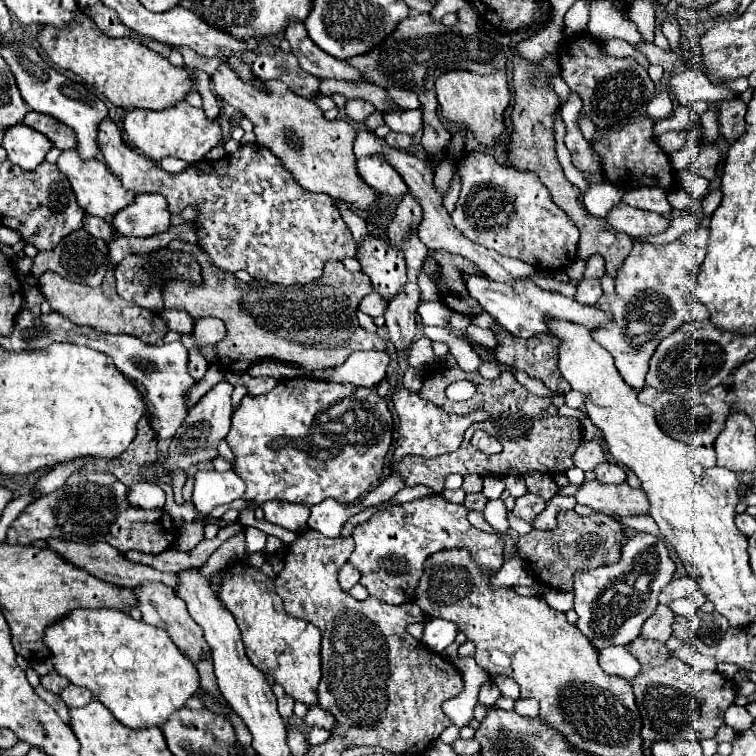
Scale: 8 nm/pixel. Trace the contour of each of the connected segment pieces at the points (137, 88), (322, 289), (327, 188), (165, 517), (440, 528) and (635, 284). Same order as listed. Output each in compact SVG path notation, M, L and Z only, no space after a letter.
M83 13L75 17L75 23L69 23L63 29L41 29L37 41L55 65L79 75L85 83L99 89L99 93L103 93L115 107L161 111L181 103L193 91L193 77L185 67L171 65L165 57L133 37L113 39L101 33L95 21Z
M175 239L169 243L169 249L187 251L187 253L193 253L199 257L201 267L203 267L203 285L195 287L193 283L187 283L187 281L171 281L163 291L165 309L183 309L193 319L211 315L211 317L225 321L227 335L223 341L217 343L217 361L225 371L247 371L255 361L261 361L261 359L295 363L307 371L315 371L315 369L339 367L355 351L369 351L369 349L387 351L389 349L387 341L383 341L379 335L373 335L373 333L367 333L365 329L361 329L357 315L355 315L361 299L371 291L371 281L361 271L359 273L347 271L341 261L327 261L323 267L323 275L317 281L311 281L311 283L299 285L299 287L281 287L281 285L273 285L267 281L255 281L255 279L249 283L243 283L233 273L221 271L219 267L215 267L191 243Z
M225 63L219 65L211 81L215 93L253 123L257 143L271 149L305 191L325 193L331 199L345 201L353 209L369 215L379 213L375 189L371 189L357 173L357 157L353 155L353 141L357 133L347 121L327 121L311 99L295 95L279 81L265 81L269 93L255 91L251 83L243 83Z
M75 473L51 495L39 497L23 509L7 531L5 543L29 545L37 539L63 539L75 543L109 543L119 553L141 551L159 555L167 551L177 537L171 517L163 509L137 509L127 501L127 487L111 473Z
M441 495L421 497L421 499L415 499L409 503L403 503L403 505L393 505L389 509L377 511L369 521L355 527L353 541L355 541L355 549L349 557L349 563L361 571L359 583L369 591L369 595L373 595L385 603L391 603L391 605L415 601L415 587L419 585L419 579L423 575L423 565L425 565L427 557L437 551L455 549L455 547L467 549L471 553L471 559L483 571L483 575L493 575L503 565L503 541L497 535L475 529L467 521L467 507L449 503Z
M699 225L687 233L683 233L677 241L655 245L655 243L635 243L633 251L625 259L623 267L617 271L615 293L603 295L597 303L601 311L613 313L615 323L607 327L599 327L593 339L605 347L613 359L619 375L627 385L641 391L645 387L645 375L649 371L649 359L655 353L655 347L669 333L679 329L689 321L705 321L709 319L709 311L695 297L693 289L697 283L699 267L705 259L709 229L707 225Z

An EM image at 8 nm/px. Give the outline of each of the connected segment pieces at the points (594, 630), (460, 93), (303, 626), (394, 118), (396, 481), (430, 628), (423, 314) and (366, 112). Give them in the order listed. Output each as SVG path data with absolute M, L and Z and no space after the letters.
M635 533L621 545L621 559L617 563L575 573L573 609L579 615L575 627L595 649L629 645L639 637L641 625L655 613L657 597L673 575L675 563L669 557L665 541L649 533Z
M447 71L435 81L435 91L437 91L441 115L447 121L473 133L473 137L485 147L495 147L501 143L499 137L505 133L503 113L511 101L505 71L495 71L489 77L469 71Z
M233 563L223 569L221 599L233 613L249 661L263 673L275 677L283 685L285 693L307 707L317 705L317 685L321 679L321 633L315 625L297 619L283 609L283 601L275 593L273 579L263 575L259 569Z
M413 109L413 111L385 111L383 113L383 121L391 131L397 133L407 133L407 135L415 135L423 121L421 121L421 109Z
M393 473L393 475L389 475L379 487L375 487L373 491L369 491L369 493L361 499L361 505L363 505L363 509L367 509L367 507L371 507L371 505L385 503L385 501L389 501L399 489L403 489L403 481Z
M427 619L425 629L423 629L423 645L427 645L431 651L441 653L445 647L449 647L455 641L457 635L457 625L445 619Z
M421 301L417 307L417 315L423 325L447 327L451 311L441 301Z
M347 99L347 103L345 103L345 113L347 113L347 117L349 119L353 119L353 121L363 121L365 117L369 117L371 113L375 111L375 107L369 103L369 101L365 101L365 99Z

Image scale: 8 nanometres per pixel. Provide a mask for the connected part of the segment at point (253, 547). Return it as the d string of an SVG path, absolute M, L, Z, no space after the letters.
M245 527L245 539L247 539L247 553L257 553L265 549L265 533L255 527Z

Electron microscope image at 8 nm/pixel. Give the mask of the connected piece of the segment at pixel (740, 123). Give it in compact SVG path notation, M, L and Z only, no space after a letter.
M731 101L731 103L719 103L719 121L721 121L721 135L733 143L743 135L745 131L745 103L743 101Z

